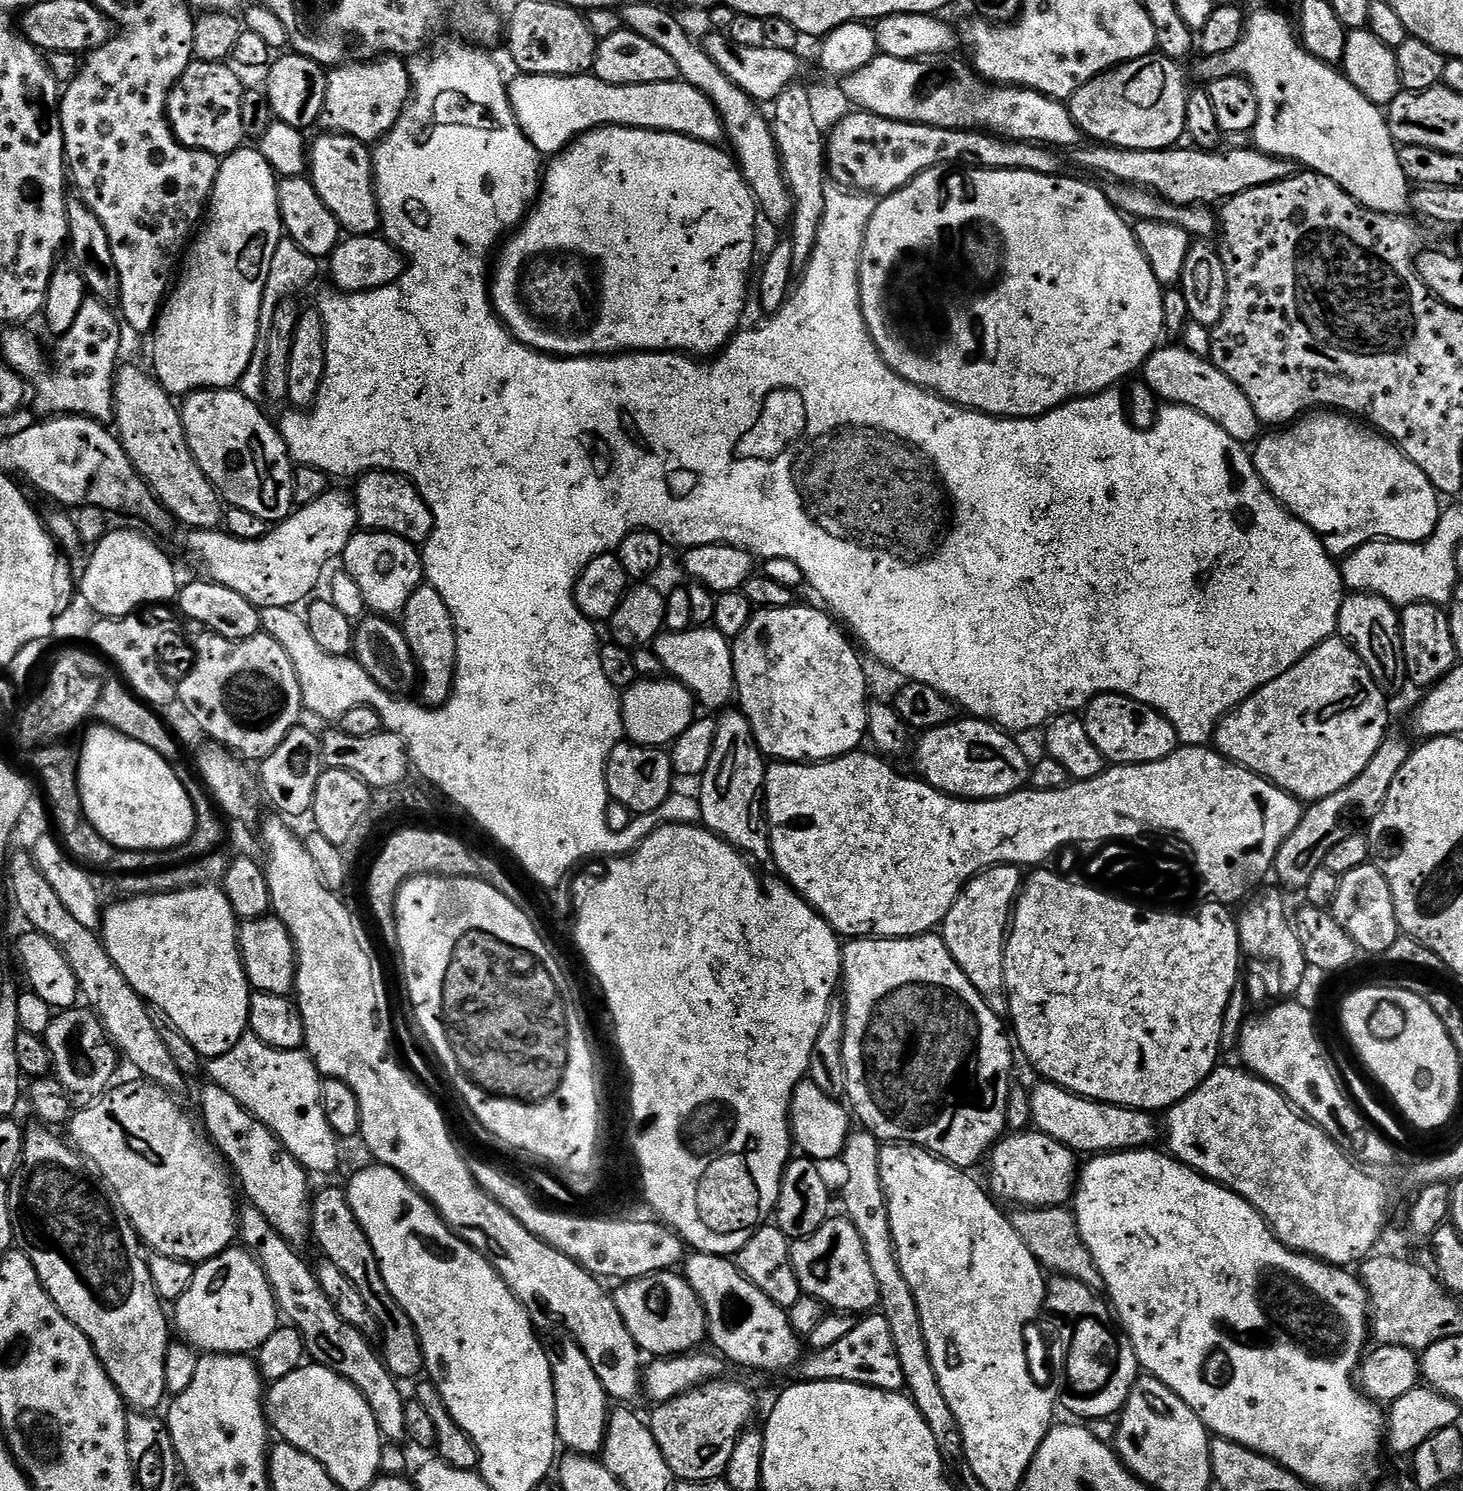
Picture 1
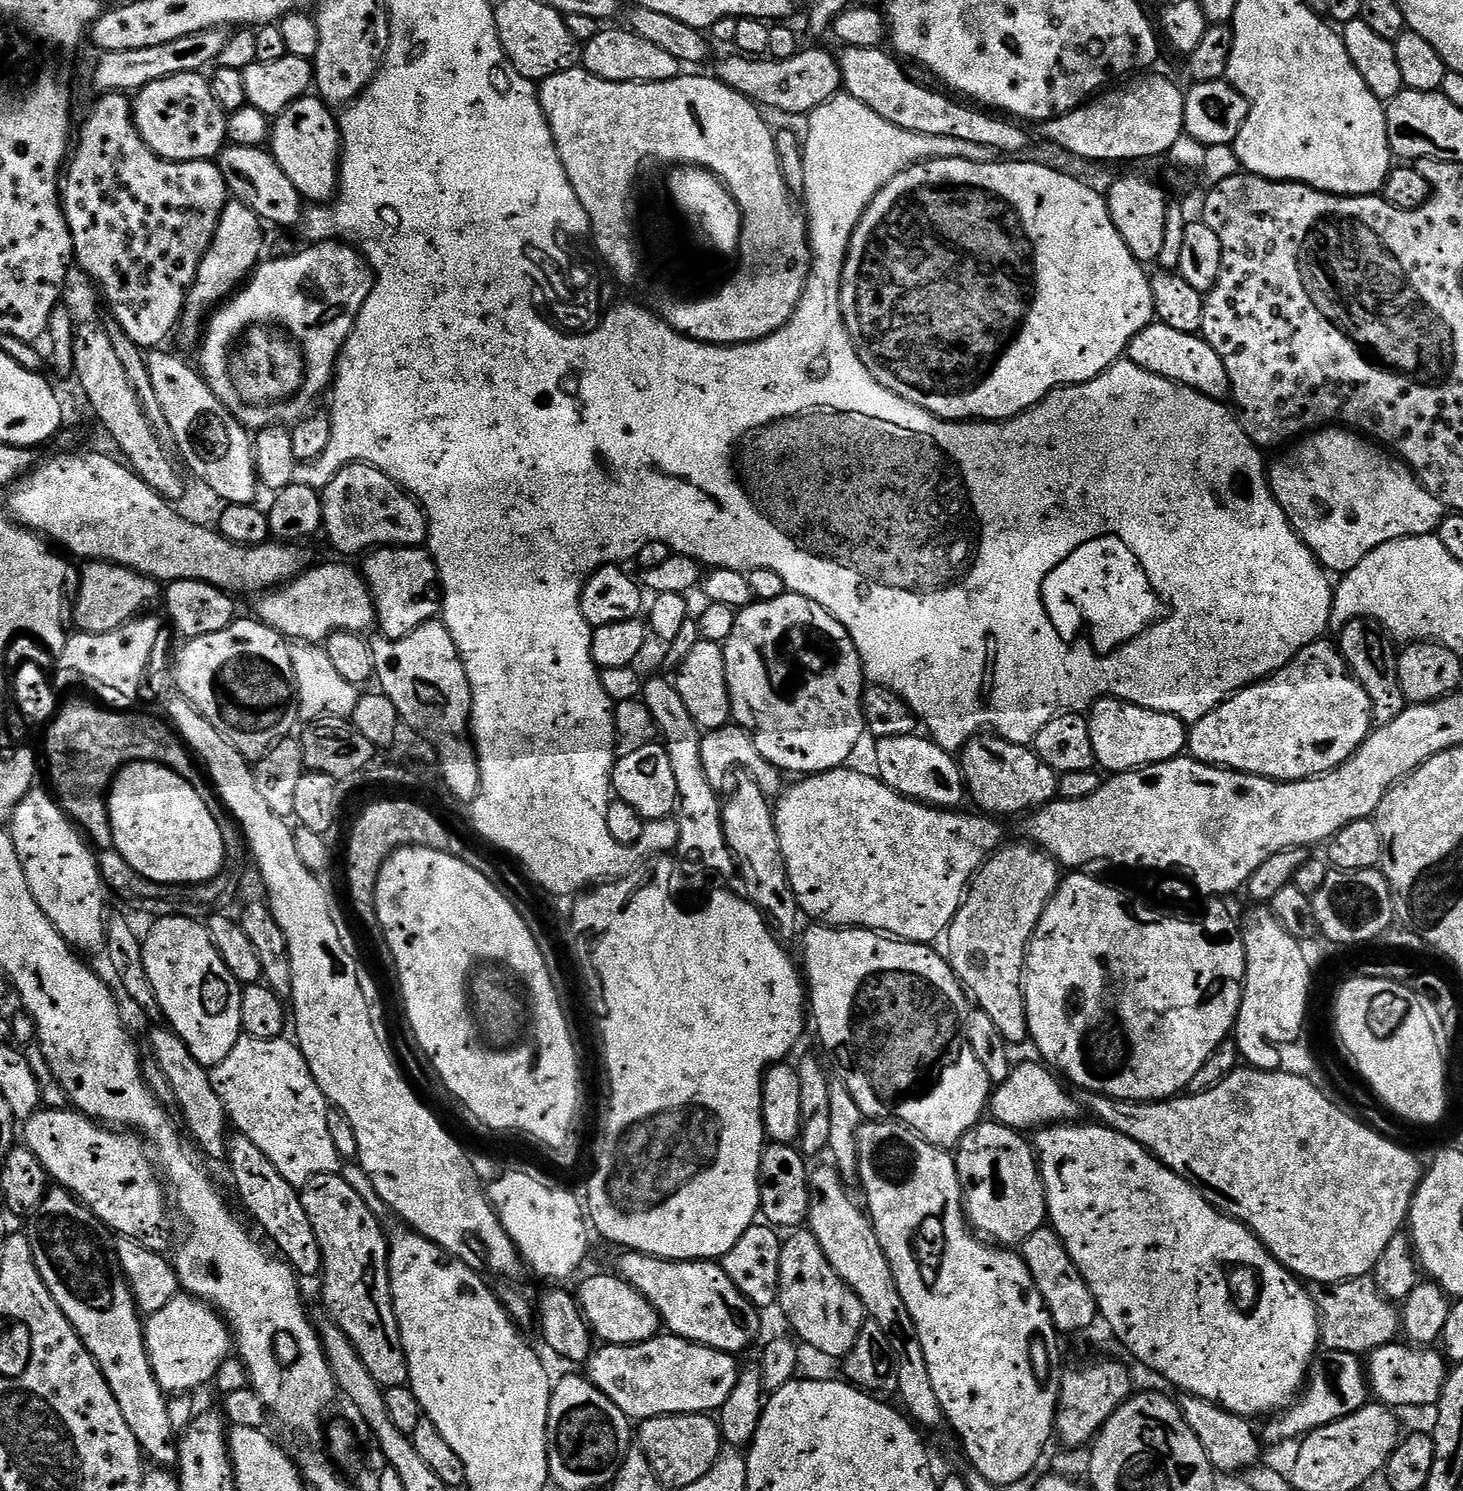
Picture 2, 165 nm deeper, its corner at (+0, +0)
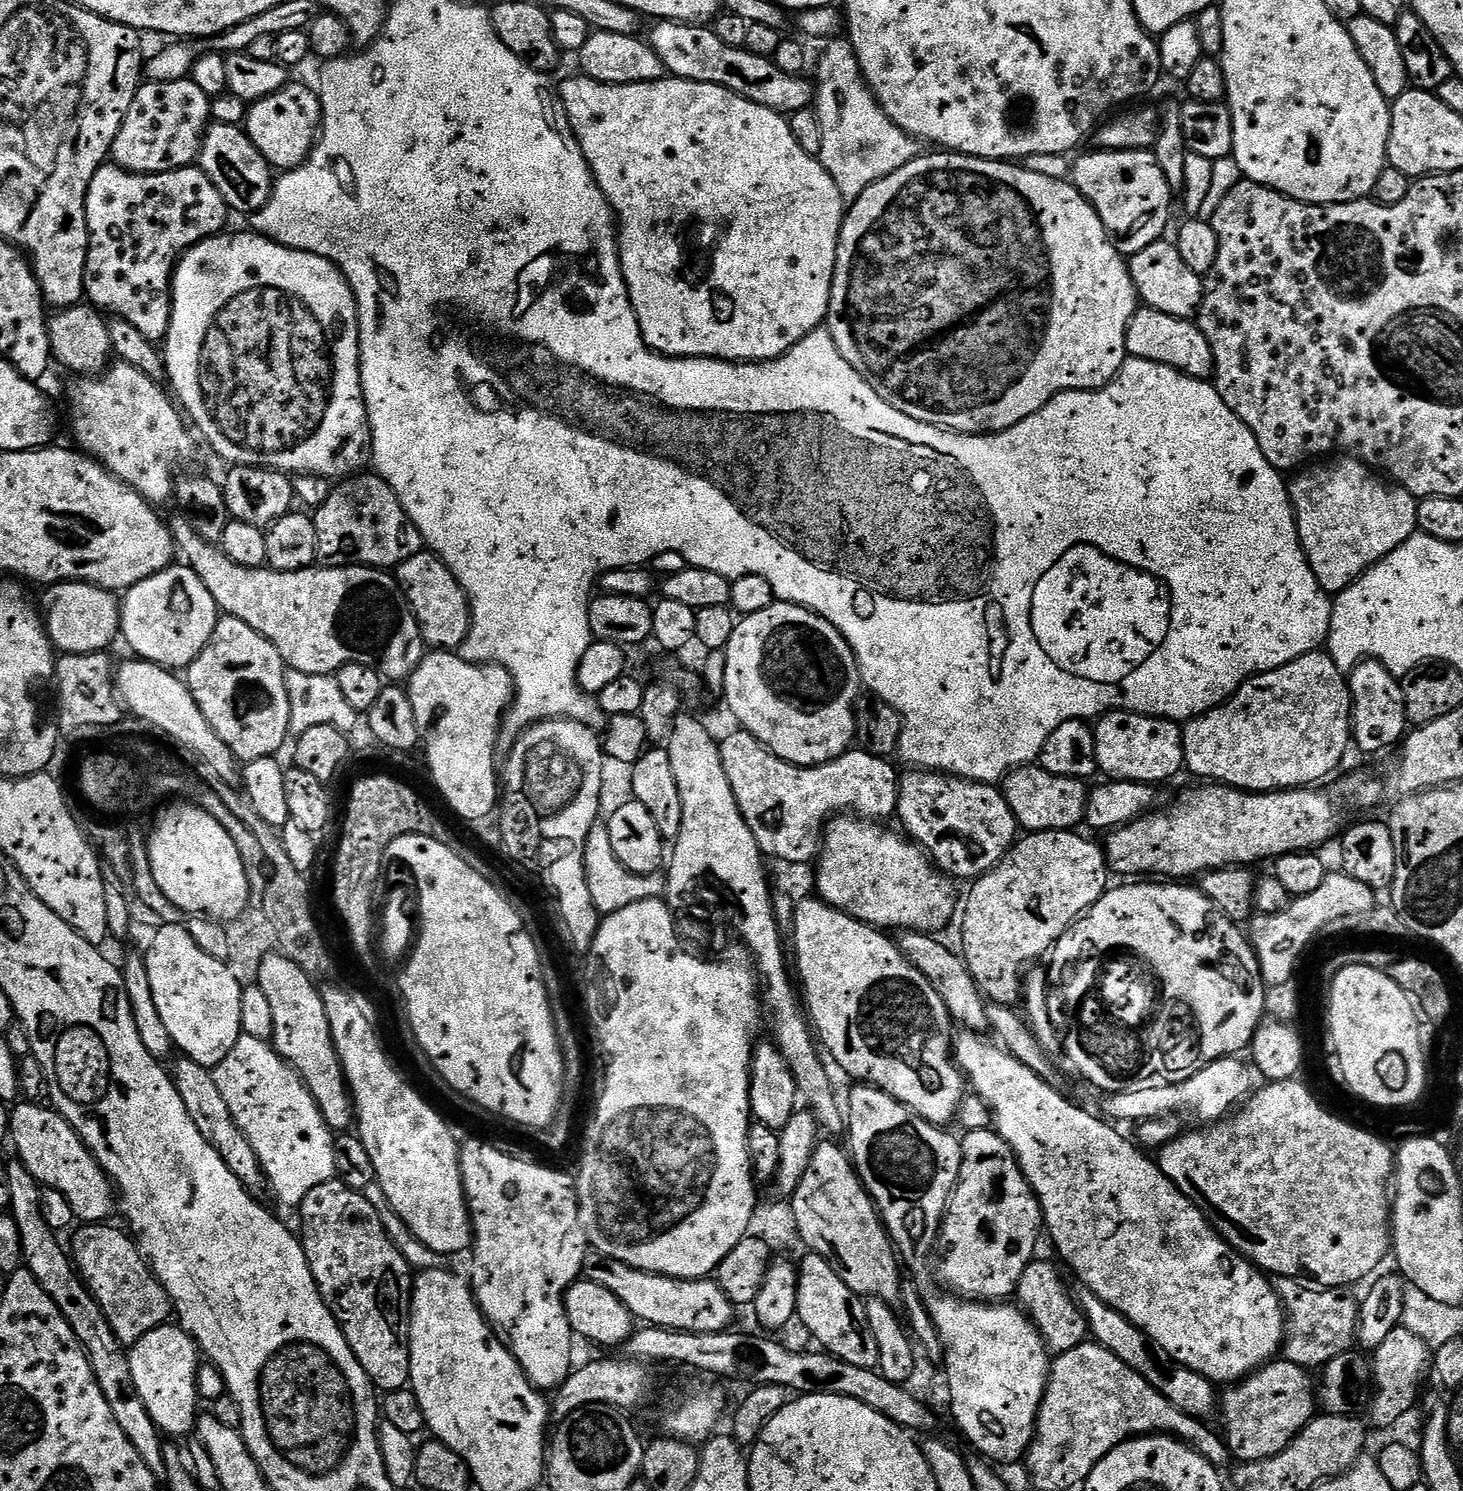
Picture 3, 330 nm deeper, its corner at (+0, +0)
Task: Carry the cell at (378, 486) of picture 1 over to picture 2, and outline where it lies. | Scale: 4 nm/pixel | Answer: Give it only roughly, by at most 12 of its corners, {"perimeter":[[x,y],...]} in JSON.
{"perimeter":[[372,464],[322,489],[323,535],[344,556],[419,548],[420,503]]}

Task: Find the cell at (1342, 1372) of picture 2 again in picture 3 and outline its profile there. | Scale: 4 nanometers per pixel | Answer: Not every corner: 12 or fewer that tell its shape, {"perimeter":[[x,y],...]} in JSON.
{"perimeter":[[1273,1359],[1222,1396],[1228,1451],[1270,1458],[1317,1415],[1309,1369]]}

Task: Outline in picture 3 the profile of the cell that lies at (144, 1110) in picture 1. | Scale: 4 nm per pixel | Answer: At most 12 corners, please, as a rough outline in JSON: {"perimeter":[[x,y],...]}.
{"perimeter":[[36,1102],[10,1112],[10,1144],[77,1221],[107,1221],[114,1188],[80,1136]]}

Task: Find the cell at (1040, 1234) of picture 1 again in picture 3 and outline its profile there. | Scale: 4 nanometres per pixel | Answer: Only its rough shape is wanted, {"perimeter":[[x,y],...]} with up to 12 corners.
{"perimeter":[[1054,1265],[1022,1270],[1014,1296],[1049,1353],[1089,1339]]}

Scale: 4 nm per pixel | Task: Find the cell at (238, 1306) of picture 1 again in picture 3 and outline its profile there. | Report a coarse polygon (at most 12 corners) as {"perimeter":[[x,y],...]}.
{"perimeter":[[165,1322],[127,1349],[128,1379],[165,1437],[198,1419],[196,1341]]}

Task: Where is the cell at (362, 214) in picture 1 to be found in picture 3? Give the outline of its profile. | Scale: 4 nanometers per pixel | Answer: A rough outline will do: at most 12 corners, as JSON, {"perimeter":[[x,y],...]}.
{"perimeter":[[285,84],[246,112],[248,137],[276,170],[307,159],[319,95]]}

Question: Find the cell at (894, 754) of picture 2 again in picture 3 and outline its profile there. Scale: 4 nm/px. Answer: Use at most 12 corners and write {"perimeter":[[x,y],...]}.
{"perimeter":[[908,770],[903,831],[971,882],[1018,839],[996,784]]}

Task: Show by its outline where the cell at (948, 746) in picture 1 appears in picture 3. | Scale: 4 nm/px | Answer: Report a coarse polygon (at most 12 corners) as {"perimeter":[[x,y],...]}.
{"perimeter":[[1012,769],[1002,791],[1017,825],[1066,832],[1084,819],[1085,781]]}

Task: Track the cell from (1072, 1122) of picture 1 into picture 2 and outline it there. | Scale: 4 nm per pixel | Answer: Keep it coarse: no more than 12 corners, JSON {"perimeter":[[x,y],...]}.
{"perimeter":[[1017,1063],[995,1085],[990,1116],[1017,1130],[1077,1119],[1051,1067]]}

